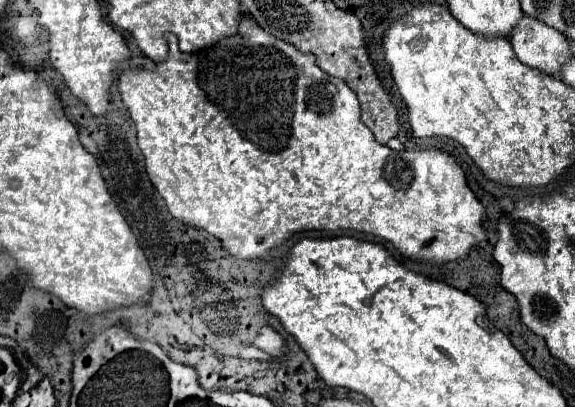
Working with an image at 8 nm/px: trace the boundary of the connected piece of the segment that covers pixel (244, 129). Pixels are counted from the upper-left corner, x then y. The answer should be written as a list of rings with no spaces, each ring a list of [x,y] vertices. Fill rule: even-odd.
[[[243,16],[239,34],[231,36],[227,40],[221,40],[219,46],[207,48],[197,54],[183,54],[177,48],[177,38],[173,34],[167,36],[169,40],[169,60],[157,64],[155,70],[125,70],[119,76],[119,92],[123,96],[125,106],[129,108],[129,114],[137,126],[137,142],[145,156],[145,166],[151,184],[157,188],[161,198],[167,204],[167,210],[173,218],[181,220],[185,226],[201,228],[209,232],[211,236],[219,238],[223,248],[235,258],[241,260],[271,260],[273,250],[277,250],[291,234],[305,232],[305,230],[357,230],[365,234],[373,234],[379,238],[389,240],[403,256],[411,260],[421,262],[453,262],[453,260],[465,260],[481,240],[485,240],[485,228],[483,228],[483,204],[477,200],[477,196],[467,186],[465,174],[461,166],[455,162],[453,156],[441,150],[403,150],[393,152],[389,146],[383,146],[375,140],[373,132],[361,122],[361,108],[357,94],[341,80],[331,78],[325,74],[311,54],[303,54],[295,50],[291,44],[275,40],[267,32],[255,24],[255,20]]]

